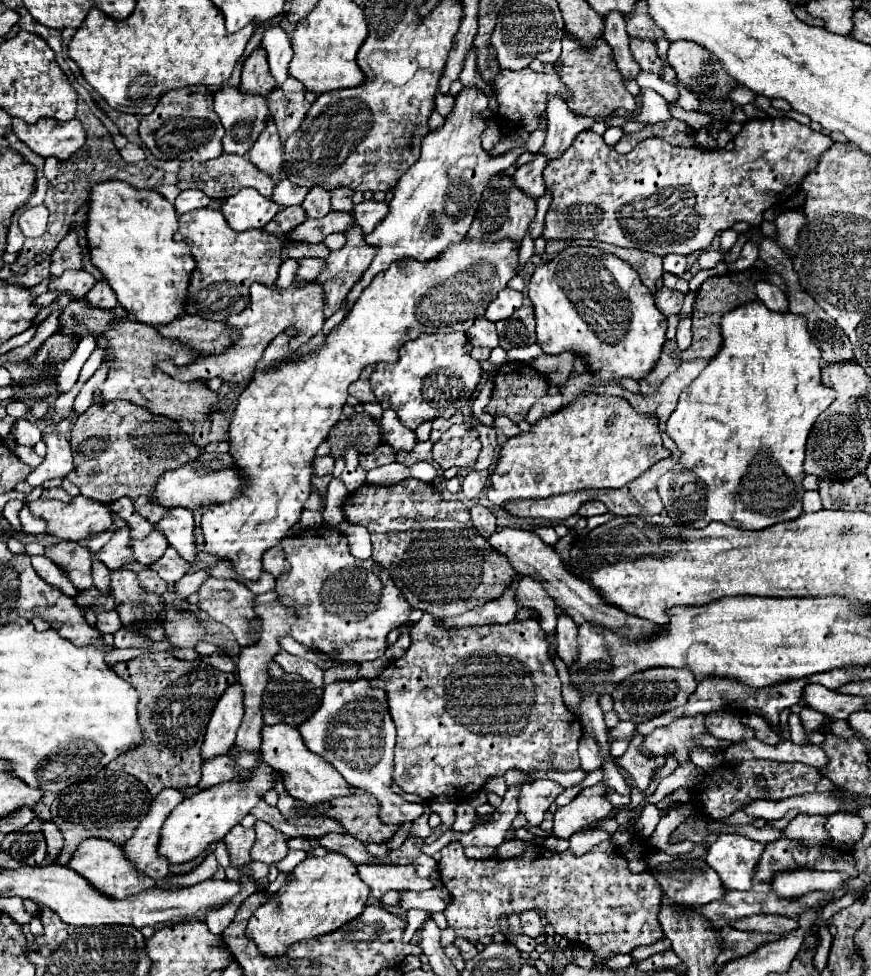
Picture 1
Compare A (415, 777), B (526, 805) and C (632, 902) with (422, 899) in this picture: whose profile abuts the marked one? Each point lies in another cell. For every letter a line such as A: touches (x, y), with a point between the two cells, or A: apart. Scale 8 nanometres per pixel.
A: apart
B: apart
C: touches (450, 895)

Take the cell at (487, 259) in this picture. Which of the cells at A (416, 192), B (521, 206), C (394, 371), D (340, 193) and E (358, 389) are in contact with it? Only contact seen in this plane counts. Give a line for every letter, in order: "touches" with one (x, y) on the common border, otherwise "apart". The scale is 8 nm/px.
A: touches (401, 261)
B: touches (495, 239)
C: touches (412, 340)
D: apart
E: touches (359, 376)

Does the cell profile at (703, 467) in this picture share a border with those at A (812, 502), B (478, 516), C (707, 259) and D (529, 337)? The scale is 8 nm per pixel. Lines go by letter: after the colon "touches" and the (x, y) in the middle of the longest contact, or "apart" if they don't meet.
A: touches (802, 501)
B: apart
C: apart
D: apart

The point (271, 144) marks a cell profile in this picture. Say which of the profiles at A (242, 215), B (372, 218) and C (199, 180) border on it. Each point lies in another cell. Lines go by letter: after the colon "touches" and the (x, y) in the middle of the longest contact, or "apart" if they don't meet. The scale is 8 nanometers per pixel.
A: apart
B: apart
C: touches (259, 168)

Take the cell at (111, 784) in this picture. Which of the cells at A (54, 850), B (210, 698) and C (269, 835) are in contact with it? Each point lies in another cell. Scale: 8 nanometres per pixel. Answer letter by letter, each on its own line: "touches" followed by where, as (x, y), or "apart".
A: touches (62, 835)
B: touches (135, 778)
C: apart

